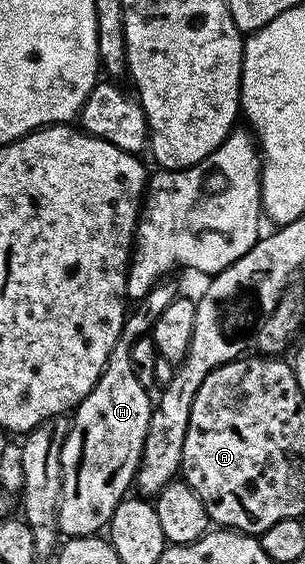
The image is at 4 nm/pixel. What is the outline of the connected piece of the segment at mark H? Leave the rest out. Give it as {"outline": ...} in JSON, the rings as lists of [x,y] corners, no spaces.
{"outline":[[[171,279],[158,280],[151,287],[146,298],[138,306],[132,307],[135,308],[132,312],[130,309],[126,313],[121,334],[109,354],[107,365],[103,367],[98,382],[93,386],[90,394],[79,403],[79,407],[74,409],[73,415],[70,417],[71,429],[67,432],[65,446],[61,450],[63,481],[57,510],[59,531],[64,537],[94,536],[102,533],[110,525],[117,506],[130,493],[127,491],[130,490],[131,483],[135,480],[135,471],[137,473],[140,471],[145,434],[149,430],[149,418],[153,407],[153,396],[149,389],[141,386],[141,382],[137,382],[137,374],[133,374],[131,347],[133,342],[137,342],[141,337],[150,333],[161,310],[165,310],[165,306],[169,306],[169,302],[173,302],[175,297],[180,295],[181,288],[179,288],[178,282]]]}

